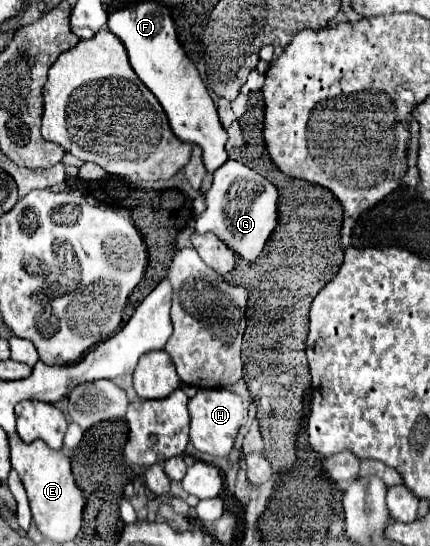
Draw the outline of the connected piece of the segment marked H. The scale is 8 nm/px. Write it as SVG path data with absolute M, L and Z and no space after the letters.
M201 388L197 394L189 400L189 416L191 416L191 444L207 454L213 456L227 456L233 450L235 438L239 434L239 428L245 418L245 404L243 400L225 388Z

